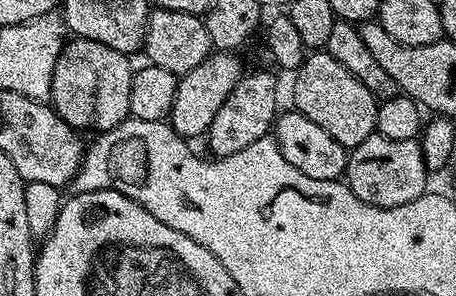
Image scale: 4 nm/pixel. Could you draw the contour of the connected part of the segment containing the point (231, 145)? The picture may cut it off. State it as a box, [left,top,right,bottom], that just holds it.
[208,72,279,158]

